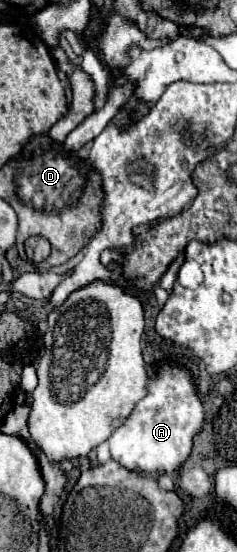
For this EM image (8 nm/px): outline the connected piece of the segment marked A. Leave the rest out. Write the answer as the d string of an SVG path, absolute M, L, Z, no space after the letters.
M164 365L160 373L148 381L148 395L134 407L126 423L110 435L112 459L130 471L172 475L188 459L192 441L200 433L202 423L204 409L190 373L180 367Z

